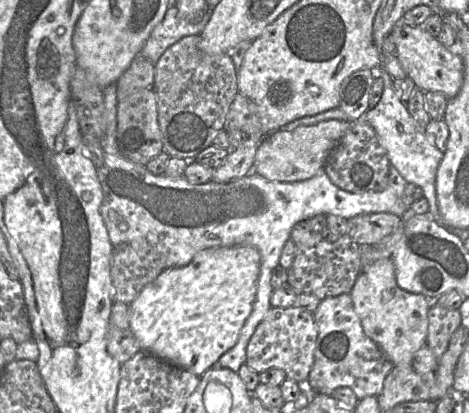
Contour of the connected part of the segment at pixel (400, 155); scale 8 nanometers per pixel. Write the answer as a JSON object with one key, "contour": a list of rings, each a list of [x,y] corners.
{"contour":[[[382,67],[371,69],[375,78],[383,79],[384,88],[379,103],[369,108],[364,119],[374,128],[382,146],[386,149],[389,161],[408,183],[423,190],[428,201],[430,216],[440,225],[447,227],[438,208],[436,198],[436,174],[444,152],[440,151],[428,138],[426,130],[420,128],[408,112],[407,105],[401,101],[394,88],[394,78]]]}

